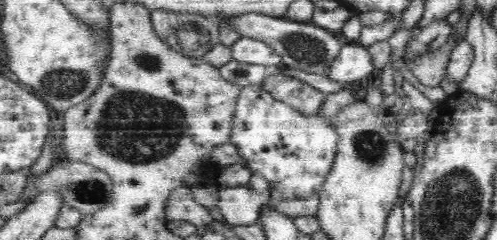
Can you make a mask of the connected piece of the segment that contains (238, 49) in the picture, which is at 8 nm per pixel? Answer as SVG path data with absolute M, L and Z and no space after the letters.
M241 37L232 45L233 59L244 64L258 64L264 66L282 67L282 58L268 46L267 43Z

